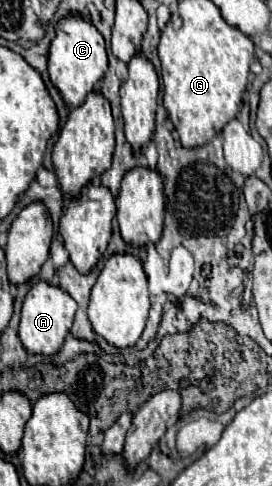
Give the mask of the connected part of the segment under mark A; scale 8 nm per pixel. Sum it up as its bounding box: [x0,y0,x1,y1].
[19,279,77,355]

